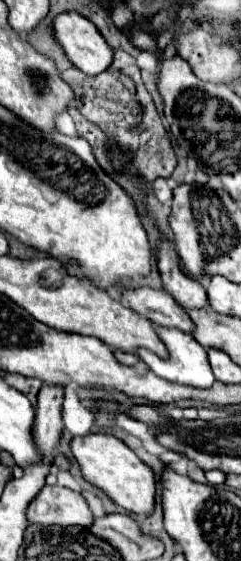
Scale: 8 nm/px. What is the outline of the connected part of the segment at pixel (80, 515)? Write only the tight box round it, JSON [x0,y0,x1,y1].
[27,485,93,527]

